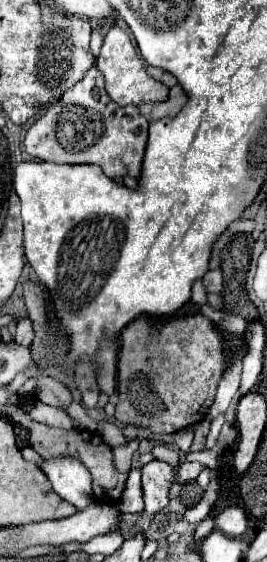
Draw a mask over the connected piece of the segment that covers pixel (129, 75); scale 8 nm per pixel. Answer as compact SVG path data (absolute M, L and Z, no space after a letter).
M112 26L108 30L108 34L104 38L104 44L102 44L102 50L100 50L100 56L96 60L96 66L104 74L106 90L110 94L110 98L118 106L128 106L128 104L140 106L142 102L144 104L148 104L148 102L164 102L168 98L168 88L162 82L148 76L148 72L144 70L144 62L142 62L140 54L132 46L128 34L118 26Z

